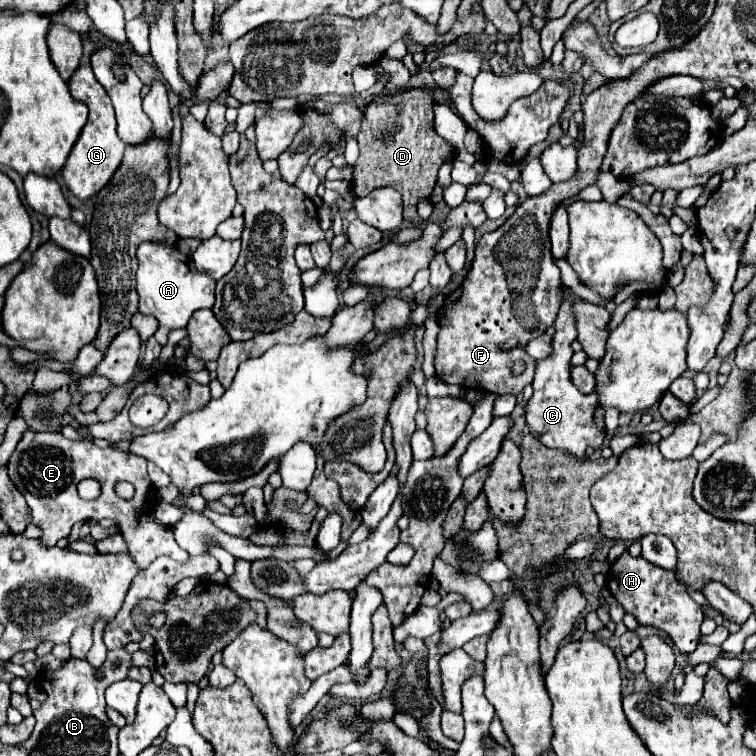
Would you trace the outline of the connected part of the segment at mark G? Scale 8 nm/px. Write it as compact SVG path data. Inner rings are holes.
M80 65L76 69L76 75L72 75L72 79L68 81L68 85L70 85L72 97L78 101L84 101L88 105L90 115L84 125L84 131L80 133L80 139L76 141L76 147L72 147L72 151L68 155L68 163L64 163L64 171L60 171L60 173L62 173L62 179L68 185L68 189L78 199L88 199L110 181L112 173L116 171L116 167L122 161L122 153L124 153L126 145L120 143L120 137L116 135L116 119L114 119L112 103L104 91L104 87L100 87L96 77L92 75L92 67Z

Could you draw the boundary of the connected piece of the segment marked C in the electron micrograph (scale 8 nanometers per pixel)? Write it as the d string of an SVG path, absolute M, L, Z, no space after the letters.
M562 303L560 313L556 317L556 333L552 339L552 355L550 359L542 359L536 363L536 373L532 381L532 397L526 405L526 423L530 433L546 447L564 449L578 459L586 459L586 449L602 447L606 439L604 431L604 411L594 411L598 405L598 395L580 393L570 379L570 359L572 359L572 341L576 339L574 315L570 303Z

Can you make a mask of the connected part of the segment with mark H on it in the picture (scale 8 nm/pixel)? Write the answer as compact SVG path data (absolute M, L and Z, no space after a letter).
M624 551L612 563L610 573L606 575L606 587L626 613L634 615L640 625L650 625L668 633L680 651L690 651L700 643L700 623L704 619L702 609L686 593L684 585L676 579L672 571L660 569L646 559L632 557L628 551Z

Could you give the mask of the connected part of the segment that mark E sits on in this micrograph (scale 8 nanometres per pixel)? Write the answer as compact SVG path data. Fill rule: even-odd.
M26 431L8 461L8 475L26 497L26 503L32 509L32 523L42 529L40 543L46 547L52 547L58 543L58 539L68 537L76 521L112 519L116 521L124 541L128 543L128 551L140 569L146 569L160 555L168 555L176 561L188 559L188 553L178 547L170 529L154 521L152 509L158 503L158 497L146 473L146 459L116 449L100 449L90 441L72 441L54 431ZM88 477L96 477L96 481L102 485L100 497L92 501L80 499L76 491L76 485ZM116 481L128 481L134 485L136 493L130 501L120 499L114 493Z

